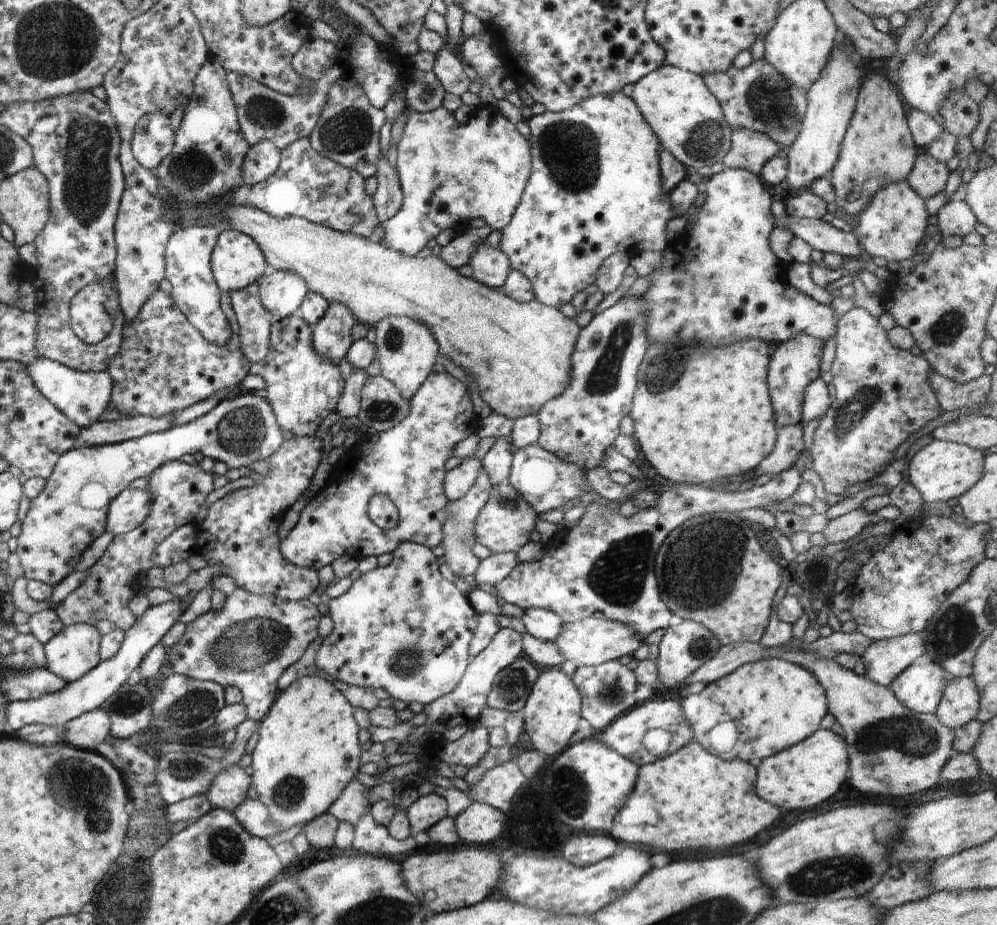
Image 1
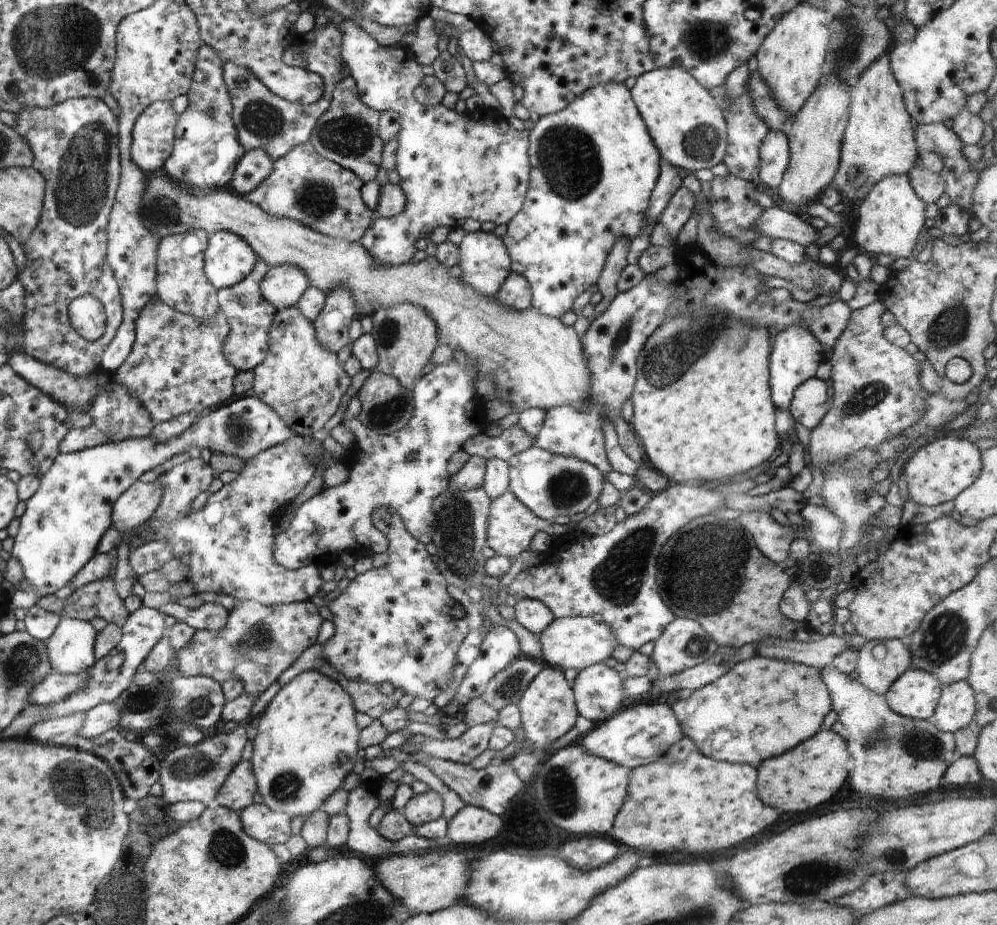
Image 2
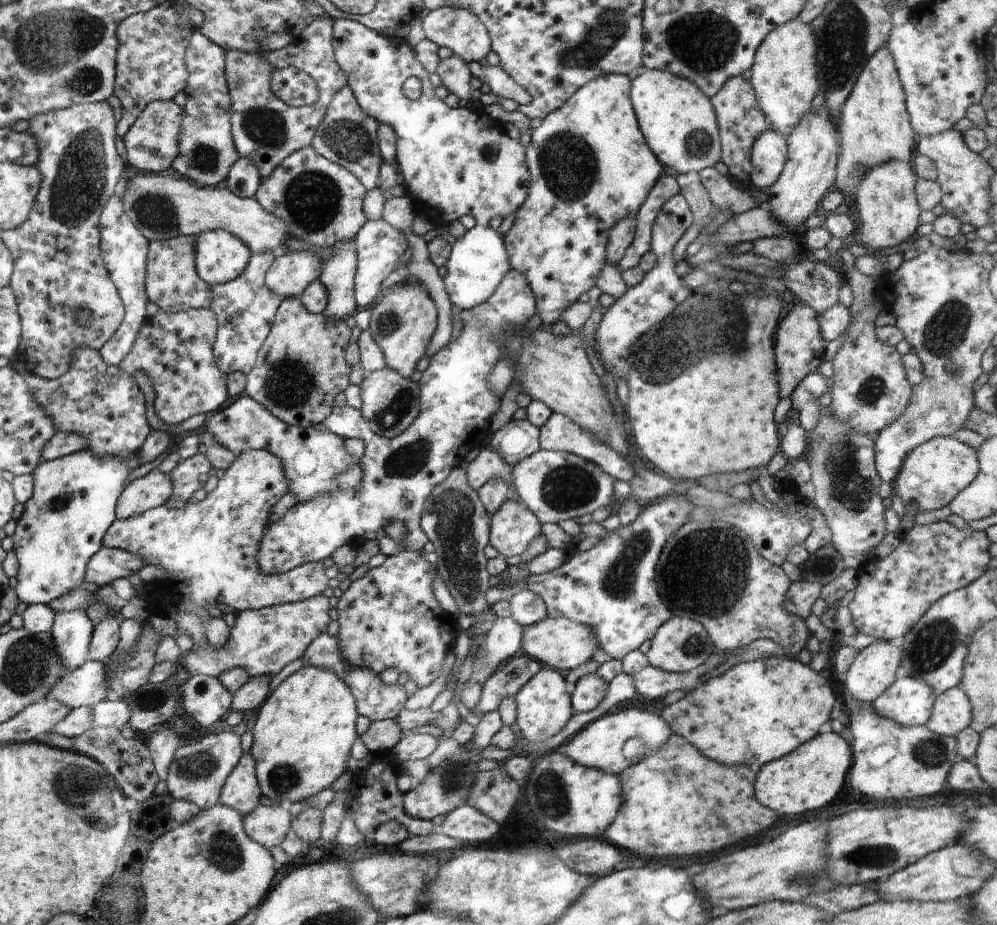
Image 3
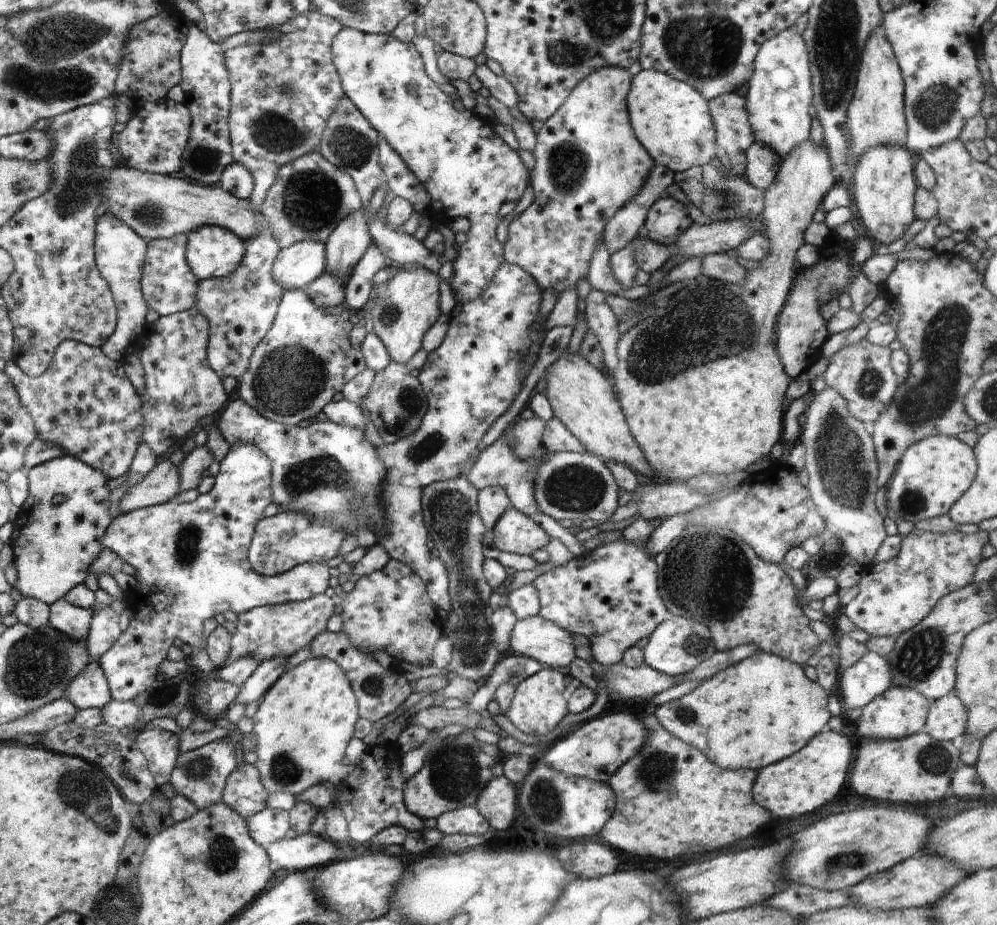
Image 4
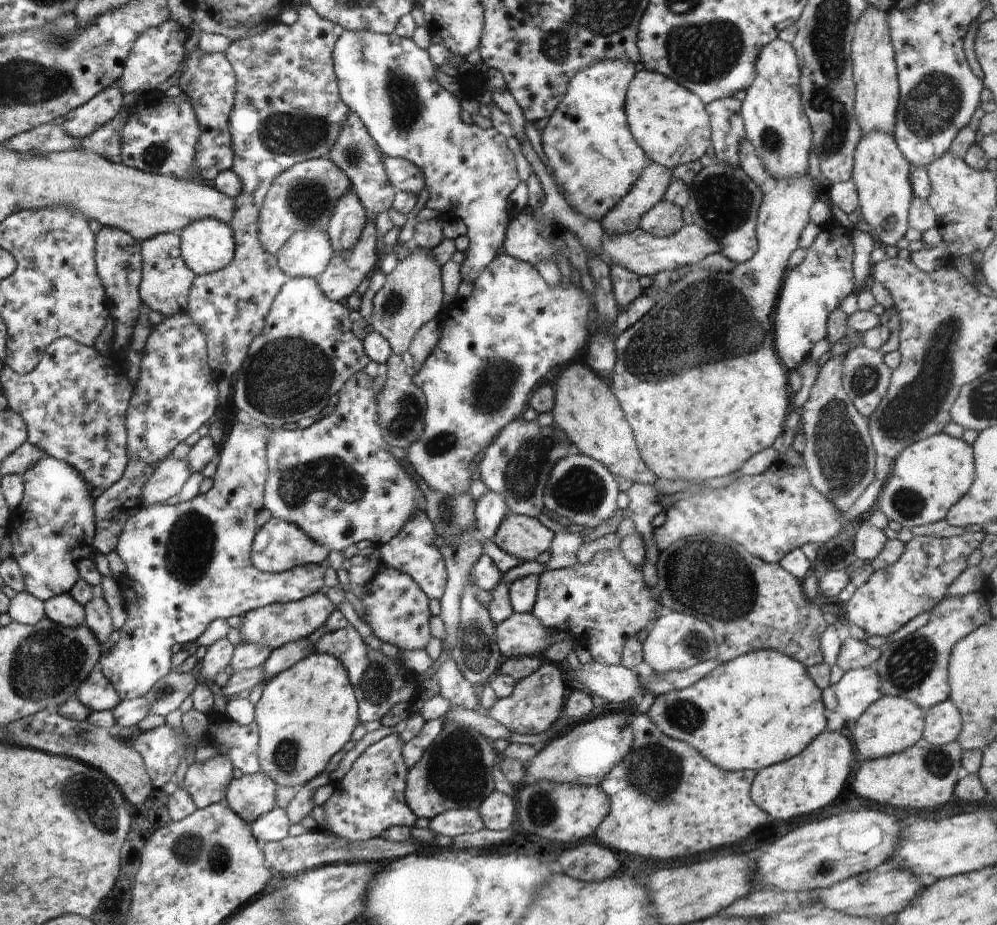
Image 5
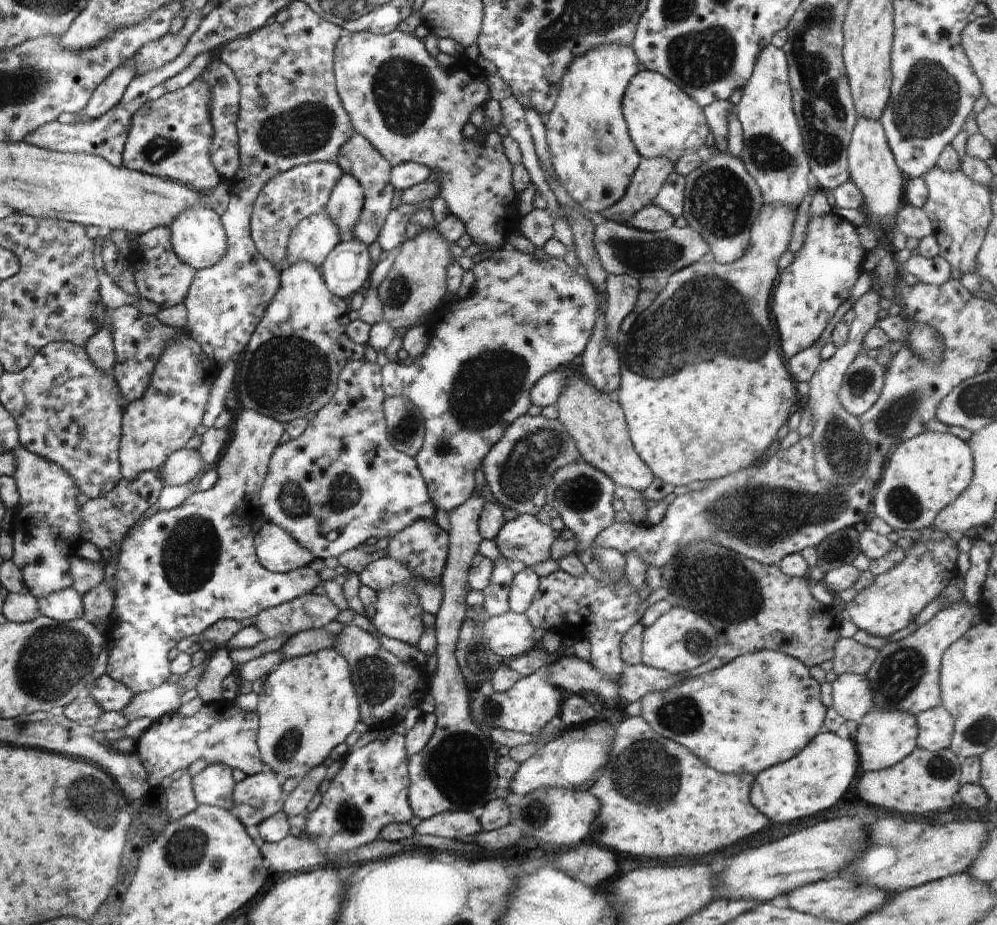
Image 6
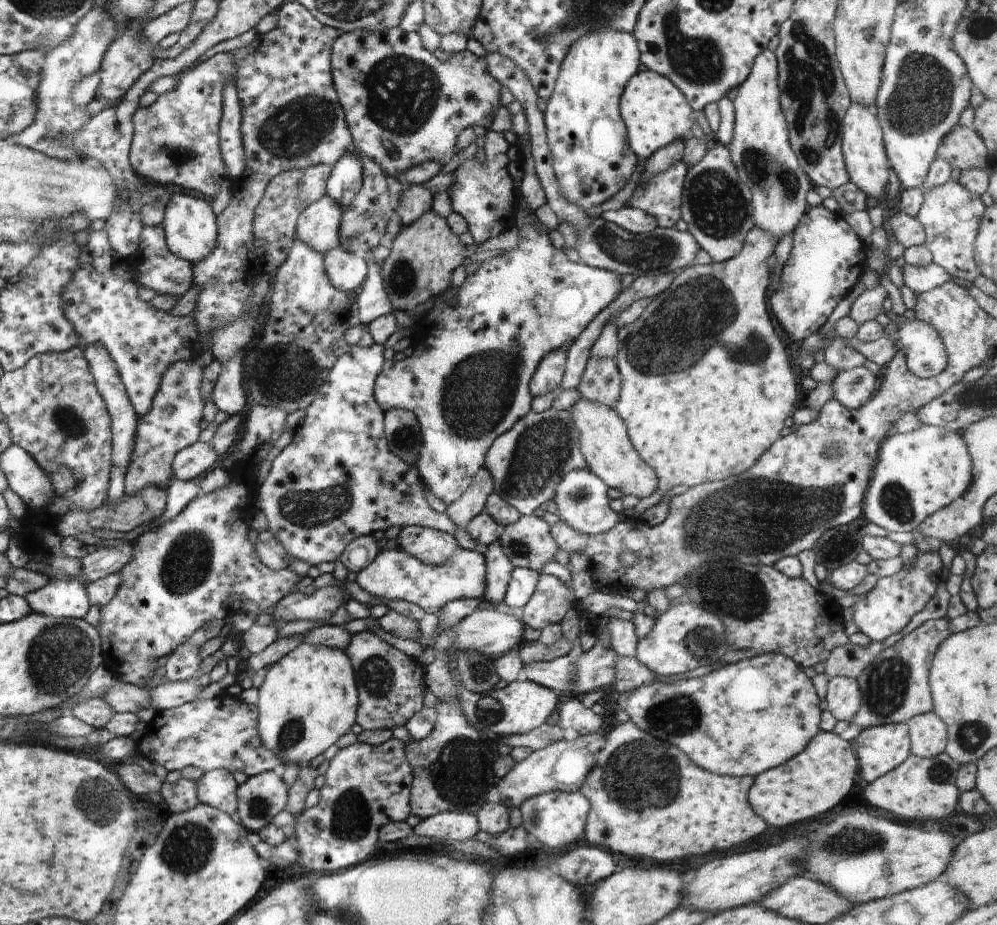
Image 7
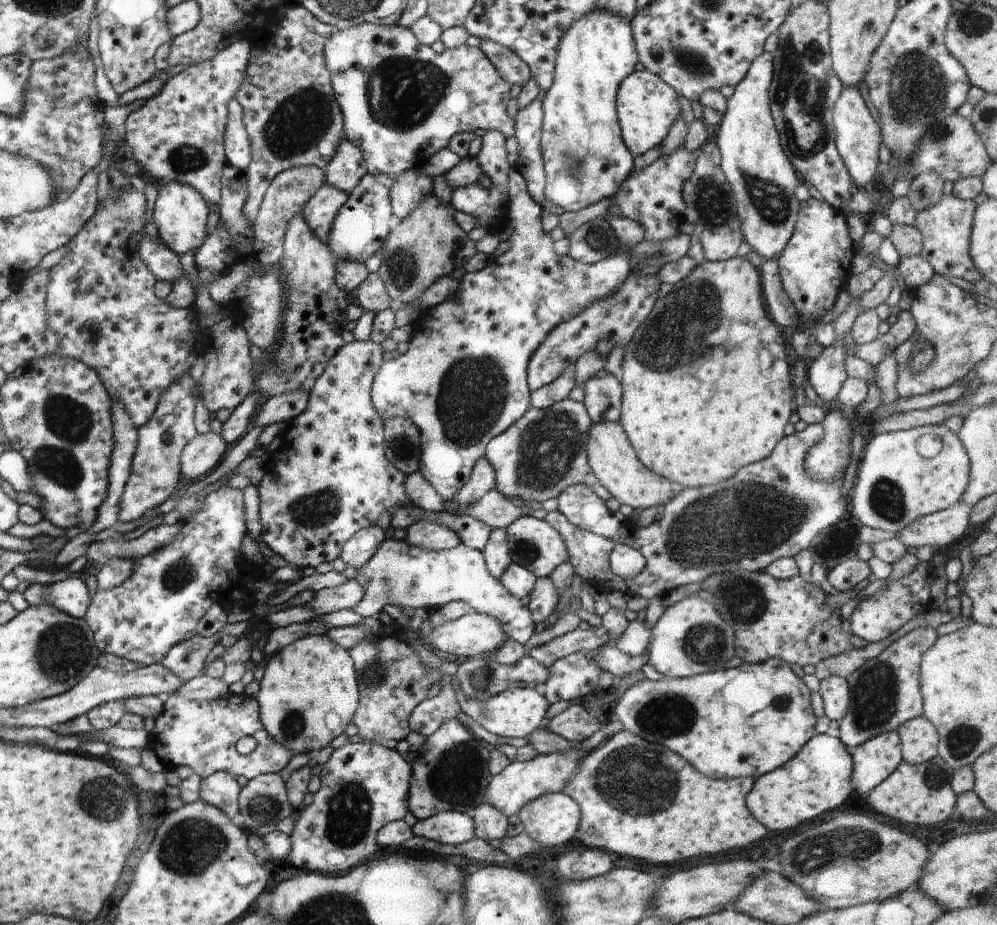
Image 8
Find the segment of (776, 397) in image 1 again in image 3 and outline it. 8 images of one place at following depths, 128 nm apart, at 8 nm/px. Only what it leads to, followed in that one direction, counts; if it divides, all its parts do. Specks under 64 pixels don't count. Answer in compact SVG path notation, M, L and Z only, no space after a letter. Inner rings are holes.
M801 302L792 303L790 310L785 310L779 320L774 337L780 398L790 398L798 384L801 384L809 373L818 371L826 345L814 310Z

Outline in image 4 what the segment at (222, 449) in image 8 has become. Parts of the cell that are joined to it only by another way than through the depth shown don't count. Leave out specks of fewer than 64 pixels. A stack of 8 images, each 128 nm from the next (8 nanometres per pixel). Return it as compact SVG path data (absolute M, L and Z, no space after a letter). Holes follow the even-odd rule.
M170 459L158 462L138 484L134 484L120 502L123 513L175 500L180 493L180 469Z

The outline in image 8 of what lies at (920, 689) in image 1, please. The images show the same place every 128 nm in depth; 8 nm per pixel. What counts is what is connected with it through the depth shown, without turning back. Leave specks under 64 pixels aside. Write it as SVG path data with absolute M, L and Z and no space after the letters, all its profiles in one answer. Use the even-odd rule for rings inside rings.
M896 730L874 736L857 746L851 756L854 764L853 790L866 796L903 761L900 736Z

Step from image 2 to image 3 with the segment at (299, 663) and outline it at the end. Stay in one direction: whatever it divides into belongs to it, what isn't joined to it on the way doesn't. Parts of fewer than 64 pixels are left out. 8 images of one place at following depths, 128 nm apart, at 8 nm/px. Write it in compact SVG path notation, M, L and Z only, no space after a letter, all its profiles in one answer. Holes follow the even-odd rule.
M321 633L315 640L312 640L302 659L305 664L333 671L348 686L350 693L354 696L357 714L370 719L371 722L396 719L398 714L405 708L408 696L403 686L400 686L397 682L395 684L385 684L378 673L374 673L366 666L352 667L341 658L338 640L329 633Z

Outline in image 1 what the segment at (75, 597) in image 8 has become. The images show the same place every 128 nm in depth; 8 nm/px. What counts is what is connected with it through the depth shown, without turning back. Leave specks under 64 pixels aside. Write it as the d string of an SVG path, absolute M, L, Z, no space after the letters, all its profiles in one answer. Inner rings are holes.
M64 625L44 645L46 668L68 682L79 680L101 662L100 643L101 635L94 625Z

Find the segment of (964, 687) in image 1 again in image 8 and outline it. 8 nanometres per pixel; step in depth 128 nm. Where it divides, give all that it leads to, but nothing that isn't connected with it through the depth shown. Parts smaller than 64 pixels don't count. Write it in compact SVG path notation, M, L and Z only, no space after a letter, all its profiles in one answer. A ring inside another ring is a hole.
M924 716L901 724L897 729L900 736L902 758L908 764L928 762L938 754L938 730Z

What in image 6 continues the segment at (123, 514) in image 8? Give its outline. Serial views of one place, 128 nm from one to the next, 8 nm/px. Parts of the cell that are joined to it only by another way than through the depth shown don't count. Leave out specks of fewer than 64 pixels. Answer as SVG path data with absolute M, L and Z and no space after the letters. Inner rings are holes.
M186 330L183 333L185 334L180 336L180 340L174 340L170 346L166 346L162 356L156 360L145 394L125 407L120 444L121 474L124 480L134 480L141 472L146 471L159 474L166 459L173 452L184 448L186 442L195 435L196 428L202 424L212 382L218 375L219 368L202 352L197 340L189 336Z

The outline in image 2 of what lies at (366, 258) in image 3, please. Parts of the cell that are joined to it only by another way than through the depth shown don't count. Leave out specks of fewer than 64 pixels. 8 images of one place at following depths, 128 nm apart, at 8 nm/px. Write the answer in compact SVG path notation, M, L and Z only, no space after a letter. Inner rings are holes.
M344 19L338 26L341 33L341 58L348 69L349 77L356 84L358 99L368 108L378 113L393 111L399 115L401 130L398 133L398 149L396 152L395 170L400 176L400 189L407 199L405 212L402 215L382 219L377 218L366 230L359 244L384 267L394 267L412 258L414 238L424 232L424 216L432 214L432 218L440 218L446 214L454 220L471 217L479 223L493 222L497 225L508 224L509 220L522 210L529 188L531 165L529 162L529 134L527 131L516 131L506 120L493 122L484 114L481 117L471 114L458 114L442 104L425 106L413 98L416 86L425 78L418 62L406 44L399 42L394 46L380 46L372 36L368 35L356 22ZM480 230L467 233L457 246L457 254L457 265L462 271L457 280L480 295L494 298L504 280L511 274L511 259L503 244L503 238L496 236L494 232Z

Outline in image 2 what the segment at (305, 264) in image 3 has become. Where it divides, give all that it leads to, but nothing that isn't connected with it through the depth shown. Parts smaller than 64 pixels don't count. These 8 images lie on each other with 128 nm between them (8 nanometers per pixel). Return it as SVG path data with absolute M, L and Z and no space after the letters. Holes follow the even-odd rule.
M295 265L269 266L261 283L262 295L276 310L296 307L310 282L306 274Z

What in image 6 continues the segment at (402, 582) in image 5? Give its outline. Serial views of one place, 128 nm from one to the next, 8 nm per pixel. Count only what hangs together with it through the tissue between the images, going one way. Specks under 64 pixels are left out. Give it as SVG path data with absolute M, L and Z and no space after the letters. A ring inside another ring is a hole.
M394 584L390 588L378 590L376 596L377 600L373 603L376 614L371 622L376 626L377 632L412 646L417 645L426 629L424 622L422 622L424 610L418 600L418 594L406 584Z

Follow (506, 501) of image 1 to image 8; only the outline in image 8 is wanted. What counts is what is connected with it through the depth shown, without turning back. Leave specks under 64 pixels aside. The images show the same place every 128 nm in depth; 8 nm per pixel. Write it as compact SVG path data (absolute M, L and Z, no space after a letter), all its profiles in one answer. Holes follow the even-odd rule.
M521 516L507 526L506 534L508 534L508 548L512 563L523 566L537 578L550 576L556 566L560 566L568 559L564 538L549 522L543 519Z

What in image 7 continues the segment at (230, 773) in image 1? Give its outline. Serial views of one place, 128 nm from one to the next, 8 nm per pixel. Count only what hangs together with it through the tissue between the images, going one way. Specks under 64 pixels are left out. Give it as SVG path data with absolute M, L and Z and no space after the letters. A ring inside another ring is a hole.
M274 771L248 777L237 788L235 818L245 828L262 831L266 824L285 810L289 787Z

